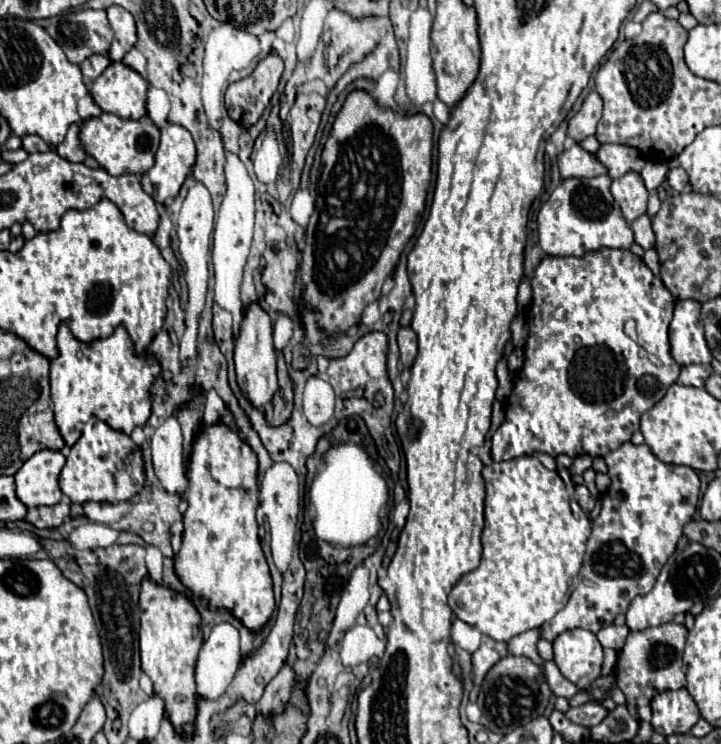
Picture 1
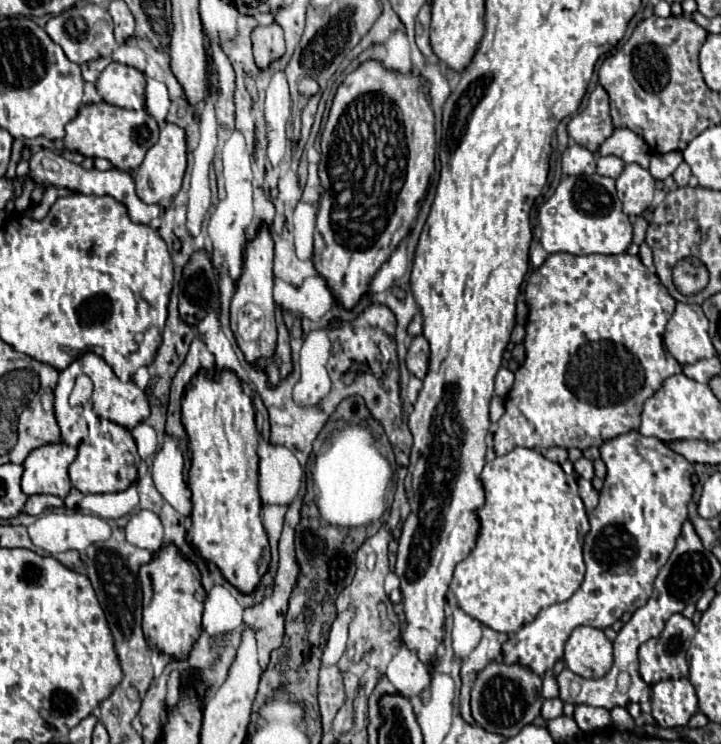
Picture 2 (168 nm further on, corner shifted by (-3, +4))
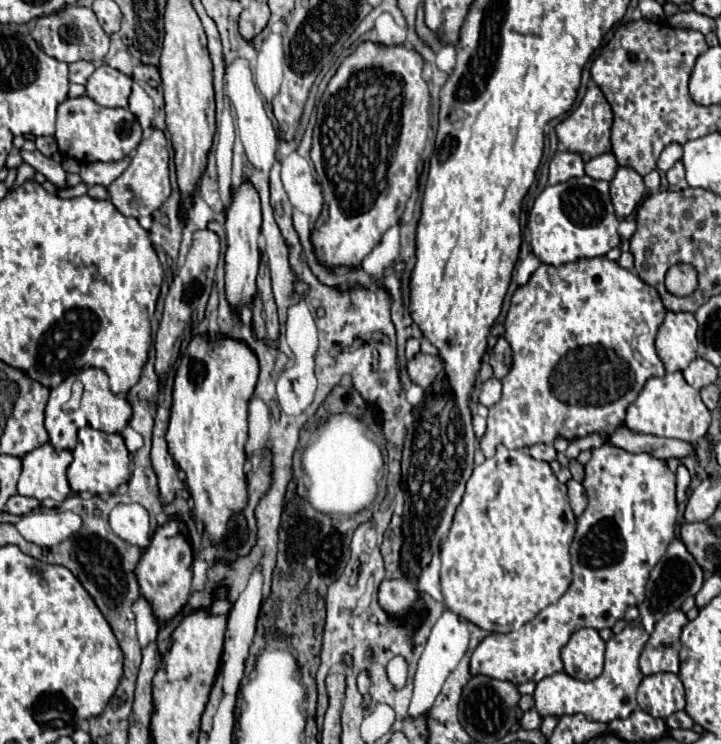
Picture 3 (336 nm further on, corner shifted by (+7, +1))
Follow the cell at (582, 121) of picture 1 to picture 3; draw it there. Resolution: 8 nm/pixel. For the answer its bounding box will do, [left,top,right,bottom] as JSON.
[555,84,613,162]

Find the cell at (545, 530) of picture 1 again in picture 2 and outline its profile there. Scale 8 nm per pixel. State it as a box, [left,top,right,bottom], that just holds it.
[449,447,589,635]

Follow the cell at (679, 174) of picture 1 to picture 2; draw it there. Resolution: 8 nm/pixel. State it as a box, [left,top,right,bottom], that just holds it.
[673,163,691,187]

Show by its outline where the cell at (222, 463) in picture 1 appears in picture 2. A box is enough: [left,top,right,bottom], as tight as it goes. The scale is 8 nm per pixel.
[183,371,271,595]

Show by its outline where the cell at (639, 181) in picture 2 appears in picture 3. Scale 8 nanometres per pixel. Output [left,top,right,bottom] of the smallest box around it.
[611,166,645,220]

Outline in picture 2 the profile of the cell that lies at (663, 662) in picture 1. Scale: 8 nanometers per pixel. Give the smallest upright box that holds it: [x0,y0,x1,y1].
[639,613,695,685]

